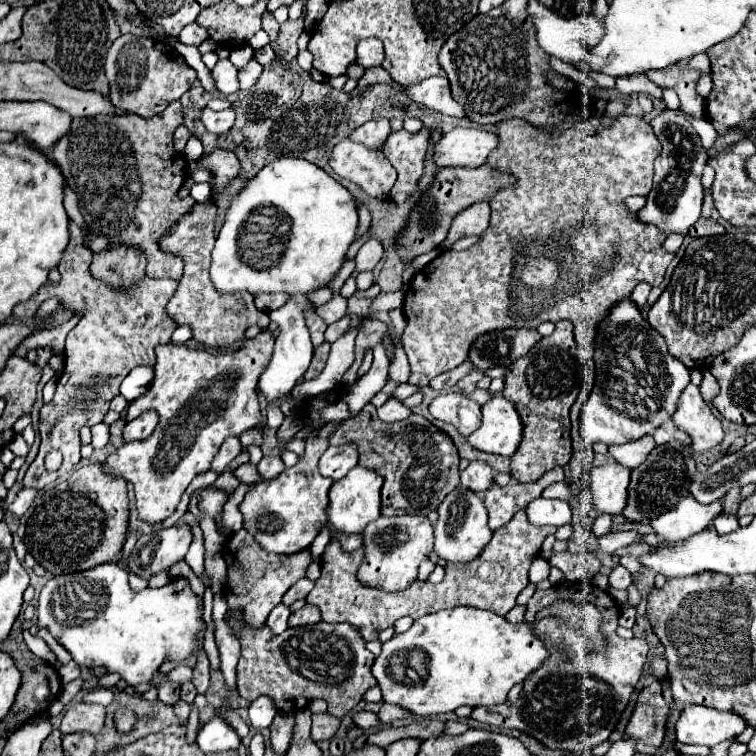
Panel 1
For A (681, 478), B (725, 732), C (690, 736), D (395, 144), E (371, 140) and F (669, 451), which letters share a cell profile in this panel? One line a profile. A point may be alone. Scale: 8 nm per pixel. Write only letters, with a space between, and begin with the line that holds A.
A F
B C
D
E

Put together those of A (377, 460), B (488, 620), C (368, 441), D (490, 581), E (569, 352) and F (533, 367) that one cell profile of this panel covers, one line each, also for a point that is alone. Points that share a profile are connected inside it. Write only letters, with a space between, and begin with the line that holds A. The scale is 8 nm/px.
A C
B
D
E F

